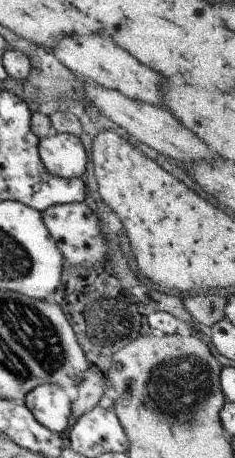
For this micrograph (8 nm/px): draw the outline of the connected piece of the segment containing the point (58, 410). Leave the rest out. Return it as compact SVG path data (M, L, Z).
M41 384L28 394L24 406L45 429L64 435L70 425L71 400L63 388L53 384Z

